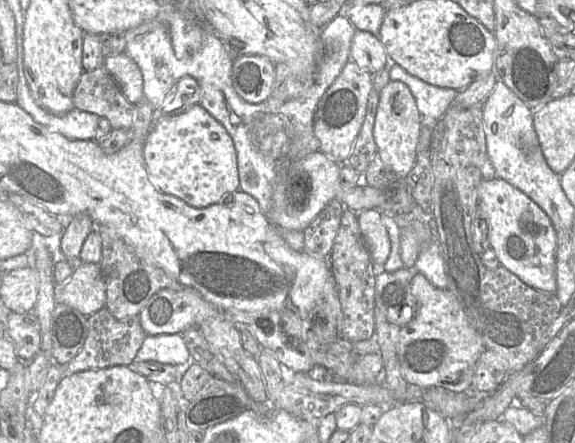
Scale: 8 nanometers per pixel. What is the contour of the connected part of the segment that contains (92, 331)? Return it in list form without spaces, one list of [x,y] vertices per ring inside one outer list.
[[[106,308],[89,315],[88,334],[79,353],[66,365],[65,374],[89,369],[107,368],[116,365],[128,366],[136,355],[146,337],[138,316],[117,319]]]

